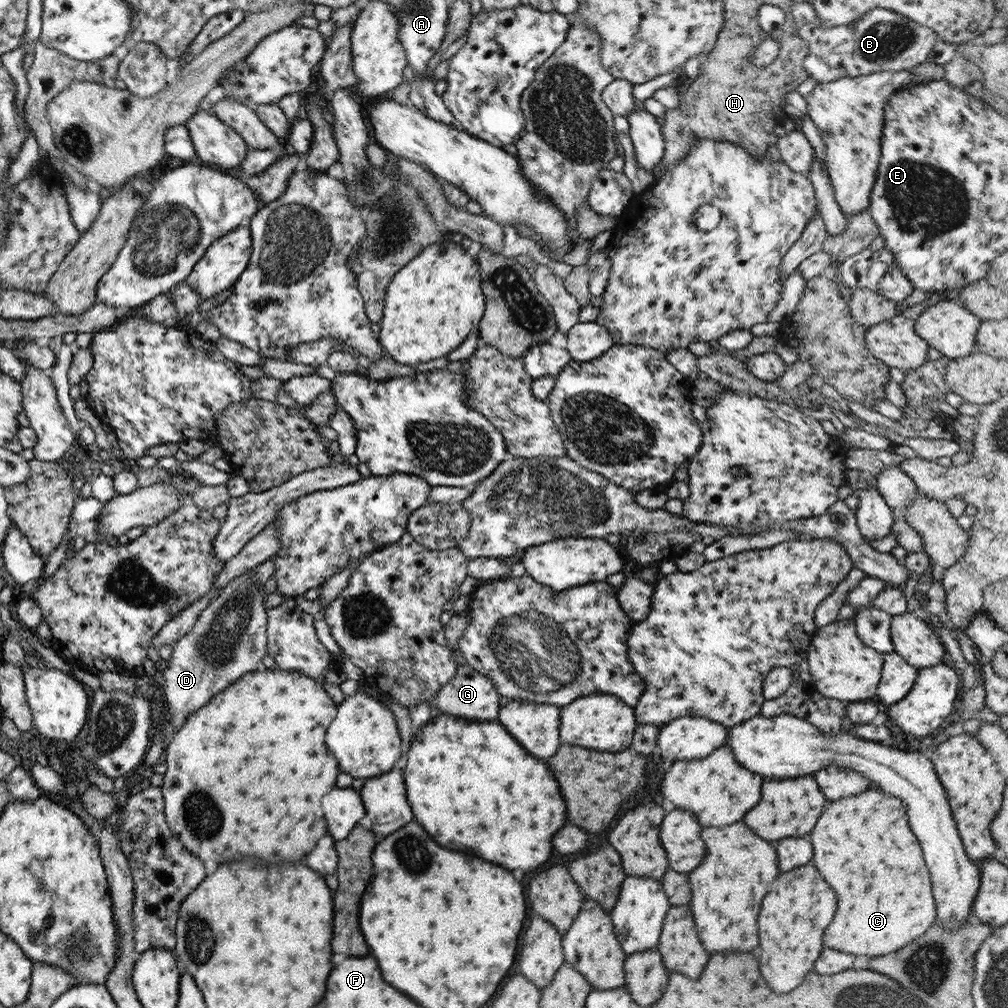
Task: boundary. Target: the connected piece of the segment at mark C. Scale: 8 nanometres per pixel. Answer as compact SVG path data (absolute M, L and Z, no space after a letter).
M879 790L831 802L809 832L813 866L837 896L837 912L823 932L823 946L873 958L921 936L935 922L929 874L909 832L901 800Z

